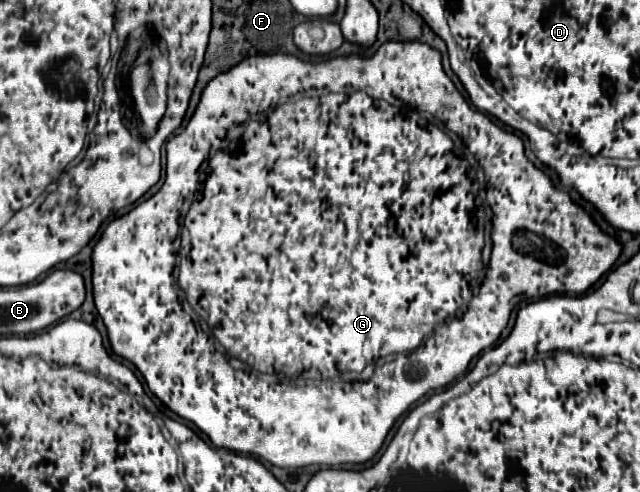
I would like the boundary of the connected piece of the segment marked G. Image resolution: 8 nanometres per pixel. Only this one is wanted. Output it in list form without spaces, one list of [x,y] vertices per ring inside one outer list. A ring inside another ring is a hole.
[[[387,40],[375,50],[371,56],[359,56],[357,52],[353,54],[343,54],[343,56],[333,56],[333,58],[323,58],[323,60],[301,60],[295,54],[267,54],[267,56],[247,56],[227,72],[217,74],[213,80],[207,82],[201,102],[191,116],[187,128],[181,133],[173,135],[167,141],[167,161],[166,176],[163,186],[159,188],[157,194],[135,206],[129,214],[123,214],[107,224],[103,230],[101,238],[93,246],[91,254],[91,282],[93,282],[93,300],[99,316],[103,318],[103,324],[107,328],[109,344],[113,354],[129,360],[145,378],[149,390],[177,416],[193,422],[201,432],[209,436],[209,440],[217,448],[227,448],[233,452],[247,452],[251,456],[257,456],[261,460],[267,460],[273,466],[279,468],[301,468],[301,466],[311,466],[311,464],[325,464],[325,466],[339,466],[339,464],[365,464],[369,462],[381,448],[387,432],[391,430],[393,422],[409,410],[417,400],[421,400],[427,392],[443,388],[451,384],[459,374],[463,374],[469,366],[469,362],[489,348],[493,344],[501,330],[507,326],[511,310],[515,306],[515,300],[521,296],[541,300],[545,296],[579,294],[589,290],[605,272],[611,270],[611,266],[617,262],[617,258],[623,252],[623,244],[603,232],[595,220],[579,206],[573,202],[569,192],[557,190],[553,186],[553,180],[539,170],[533,162],[527,160],[525,150],[523,150],[523,140],[507,132],[499,126],[495,126],[485,114],[471,110],[471,106],[465,102],[465,98],[459,94],[451,78],[443,72],[441,66],[441,54],[439,50],[431,48],[429,44],[417,42],[417,40]],[[365,88],[387,88],[391,90],[397,98],[401,100],[395,102],[385,102],[385,100],[375,100],[371,98]],[[319,90],[355,90],[355,92],[319,92]],[[431,114],[439,116],[445,120],[445,126],[453,132],[457,132],[467,148],[475,152],[479,164],[485,170],[487,176],[487,200],[491,202],[493,208],[493,226],[491,226],[491,239],[487,235],[487,219],[484,225],[485,240],[483,247],[483,210],[475,200],[471,200],[473,192],[463,192],[463,188],[455,188],[451,184],[451,172],[455,172],[455,162],[461,162],[461,156],[457,156],[457,148],[453,146],[451,136],[447,134],[445,126],[435,126],[433,122],[427,124],[427,120],[439,120]],[[245,122],[245,132],[241,136],[241,144],[235,150],[219,148],[221,142],[219,138],[225,136],[227,128],[231,124],[241,124]],[[319,152],[341,152],[345,156],[343,164],[319,164],[319,160],[331,160],[331,156],[319,156]],[[197,188],[197,196],[189,198],[189,210],[183,220],[183,232],[179,236],[181,246],[179,246],[179,278],[177,286],[185,292],[187,298],[195,298],[197,294],[197,254],[199,254],[199,266],[203,266],[203,280],[207,282],[205,286],[199,284],[199,304],[193,304],[193,310],[197,312],[199,318],[203,318],[209,328],[211,336],[229,352],[229,356],[241,360],[245,364],[243,370],[231,368],[231,364],[225,360],[223,354],[219,354],[213,346],[213,340],[209,334],[203,334],[203,330],[191,322],[191,318],[183,312],[181,302],[175,294],[175,282],[173,282],[173,268],[175,268],[175,248],[173,240],[179,232],[179,210],[181,210],[181,200],[189,194],[193,194]],[[481,268],[484,275],[489,272],[481,284],[479,296],[473,298],[473,290],[479,284],[481,278]],[[393,356],[385,366],[375,366],[375,372],[371,380],[363,382],[359,376],[365,370],[365,366],[377,362],[379,358]]]

